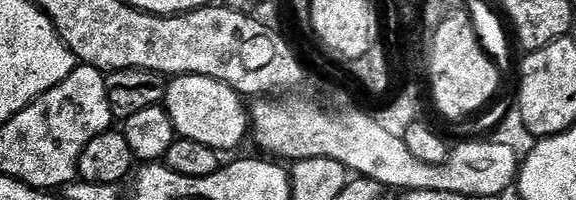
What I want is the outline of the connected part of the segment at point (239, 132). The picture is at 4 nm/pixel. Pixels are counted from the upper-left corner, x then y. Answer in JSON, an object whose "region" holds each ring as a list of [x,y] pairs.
{"region":[[[176,76],[168,83],[165,107],[169,118],[173,118],[176,133],[184,140],[205,142],[205,146],[224,153],[231,152],[243,139],[249,136],[249,108],[244,97],[235,89],[208,76]]]}

